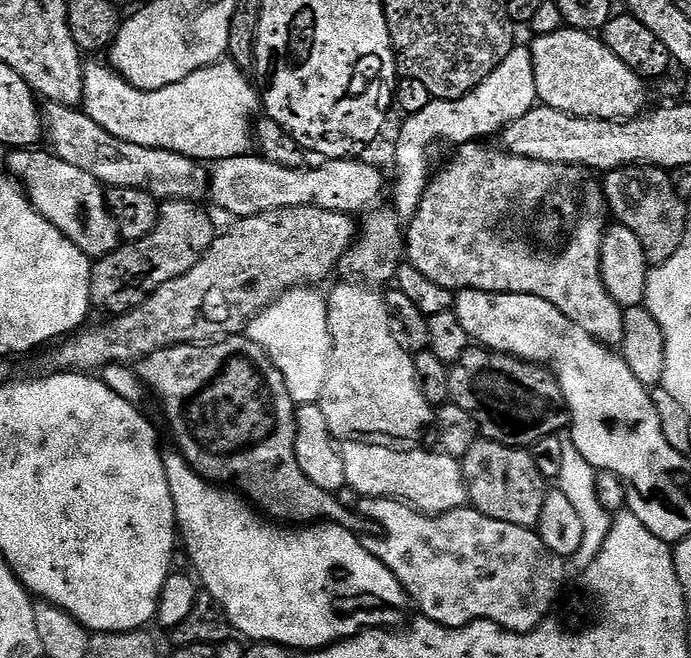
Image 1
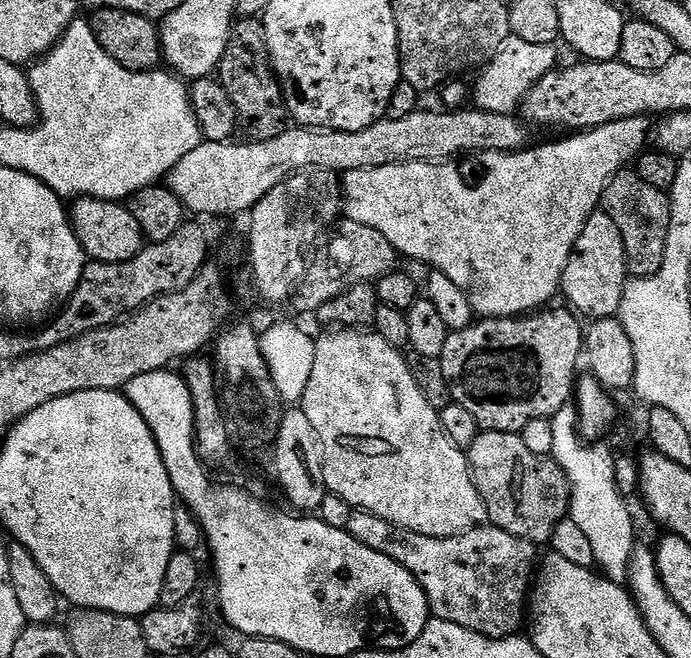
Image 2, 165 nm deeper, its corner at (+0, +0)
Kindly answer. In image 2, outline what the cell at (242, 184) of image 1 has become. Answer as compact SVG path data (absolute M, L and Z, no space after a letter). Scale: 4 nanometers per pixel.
M631 116L625 120L615 120L609 124L603 124L597 128L577 131L575 134L568 134L565 140L556 140L553 144L540 144L537 148L529 147L527 150L501 155L488 168L488 173L480 180L480 185L467 184L464 176L460 173L459 163L441 162L438 160L411 160L410 162L398 162L390 166L374 166L366 170L350 170L346 174L346 216L354 222L362 222L362 226L370 226L390 242L390 246L396 248L401 257L409 256L420 264L429 264L429 269L437 272L444 272L448 278L460 290L466 293L468 301L472 303L475 315L480 318L499 318L501 316L522 316L535 313L543 309L544 304L552 295L560 292L560 279L564 276L566 262L570 262L570 254L582 234L582 230L595 212L601 207L604 199L606 186L620 172L625 171L624 164L635 161L640 153L645 151L647 142L650 140L650 124L642 116Z

